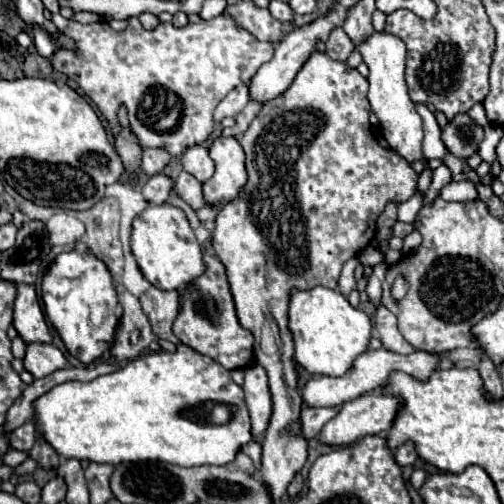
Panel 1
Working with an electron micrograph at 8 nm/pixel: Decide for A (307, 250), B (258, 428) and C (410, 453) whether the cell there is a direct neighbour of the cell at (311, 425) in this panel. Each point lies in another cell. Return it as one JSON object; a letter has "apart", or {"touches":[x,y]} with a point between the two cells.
{"A":{"touches":[300,424]},"B":"apart","C":"apart"}

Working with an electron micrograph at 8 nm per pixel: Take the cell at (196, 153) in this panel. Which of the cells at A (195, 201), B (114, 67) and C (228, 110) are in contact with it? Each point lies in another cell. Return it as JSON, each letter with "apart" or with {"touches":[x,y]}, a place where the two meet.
{"A":{"touches":[192,175]},"B":{"touches":[189,146]},"C":"apart"}

